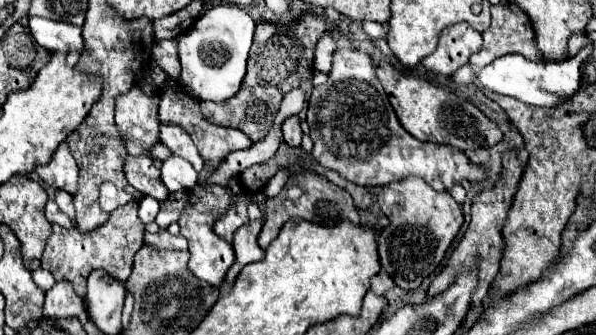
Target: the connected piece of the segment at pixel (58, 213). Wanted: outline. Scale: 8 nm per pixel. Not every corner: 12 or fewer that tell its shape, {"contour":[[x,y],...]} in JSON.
{"contour":[[49,201],[45,217],[65,229],[75,227],[73,221]]}

